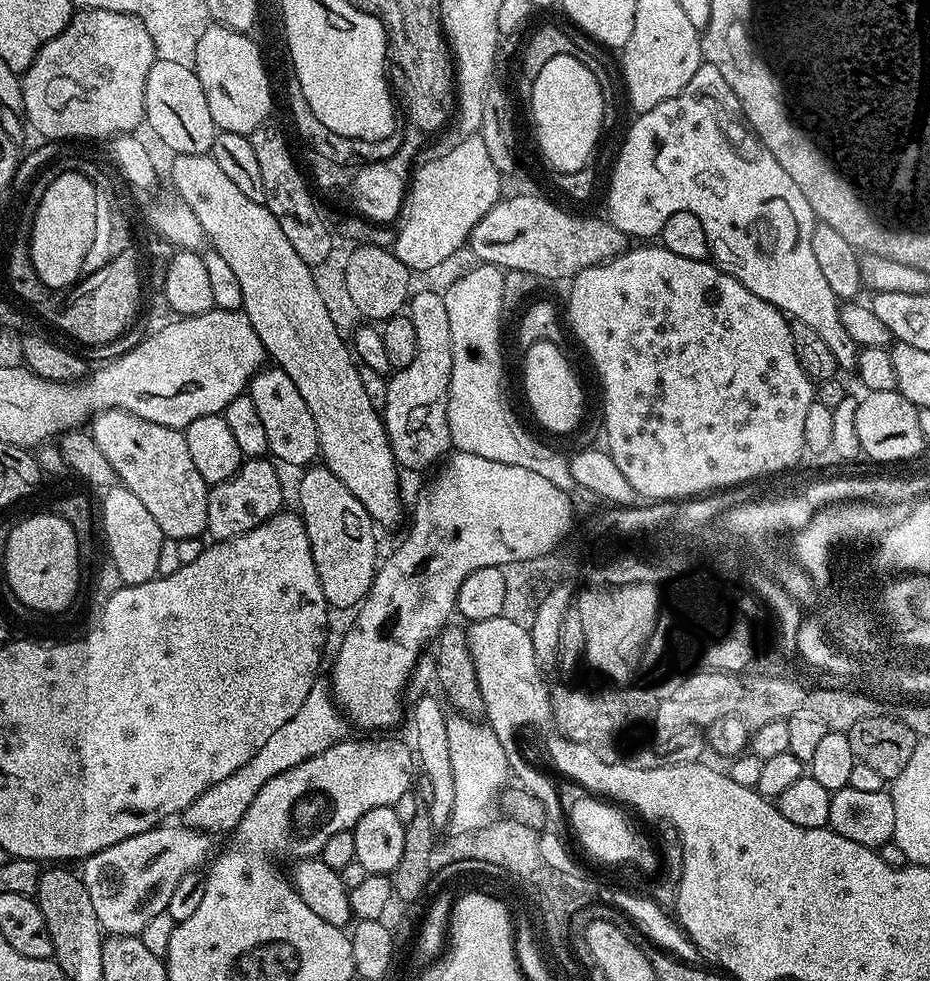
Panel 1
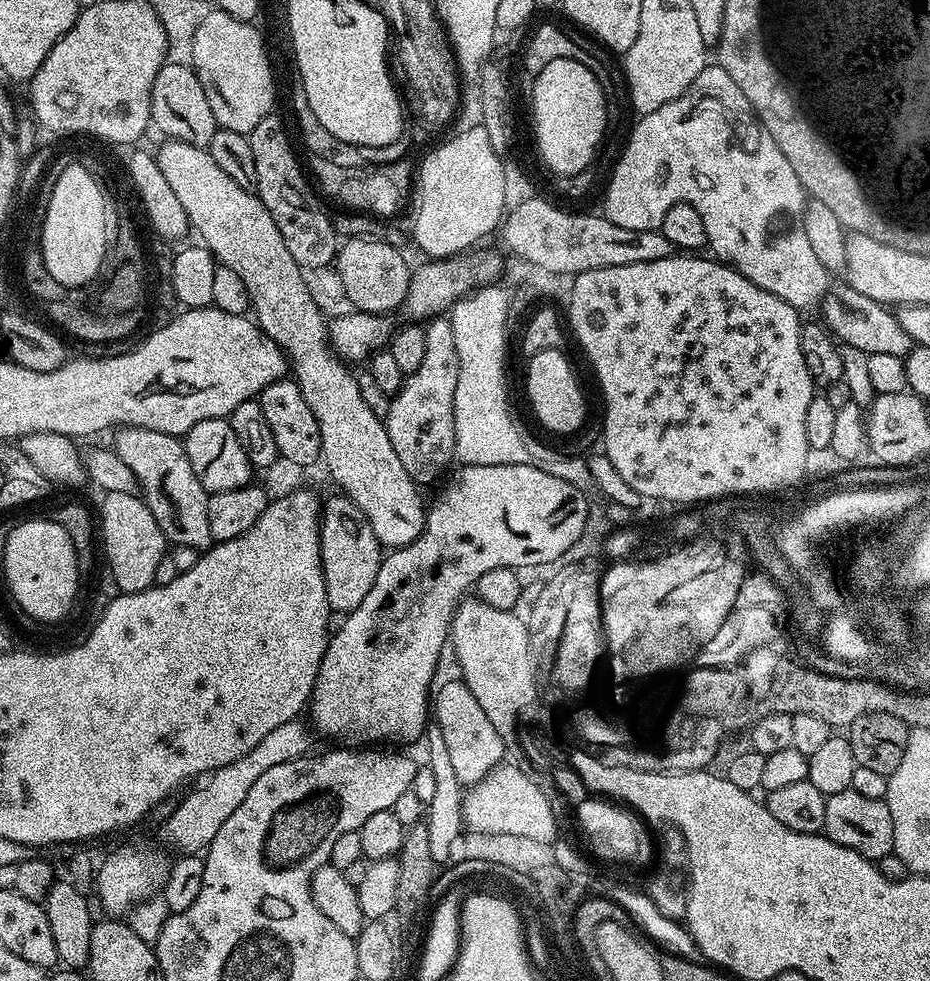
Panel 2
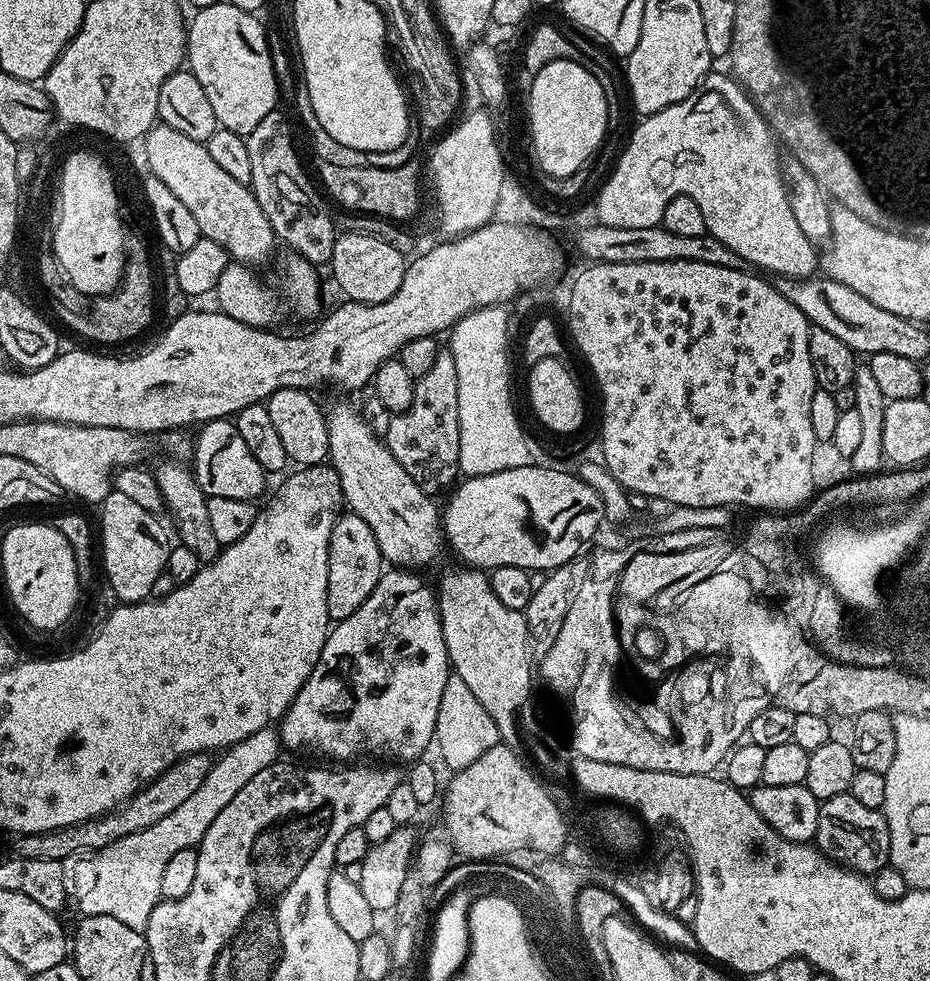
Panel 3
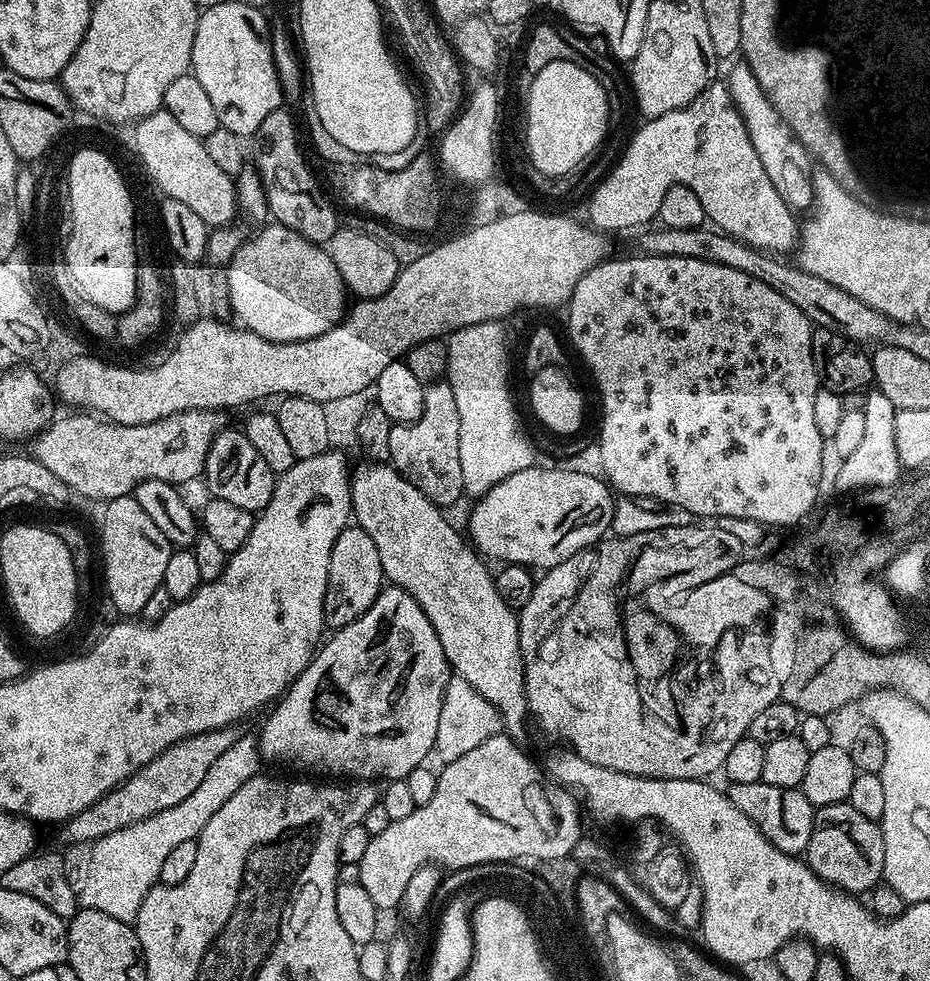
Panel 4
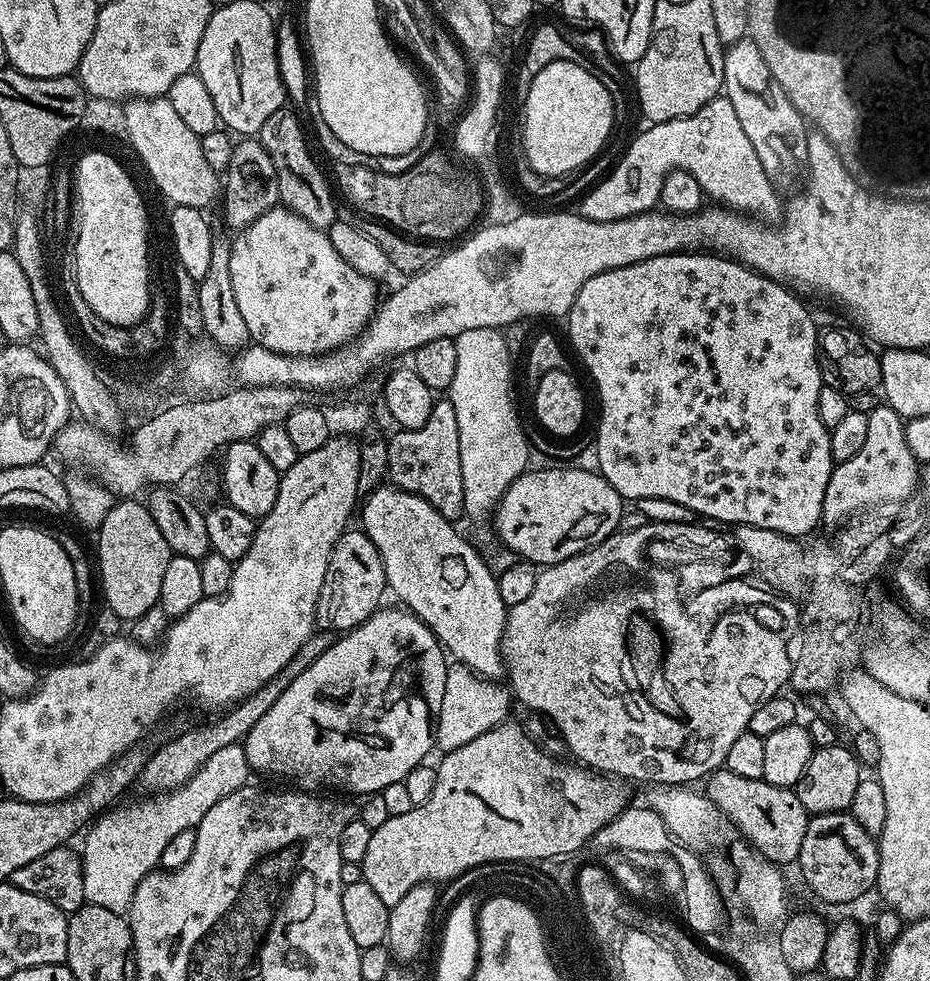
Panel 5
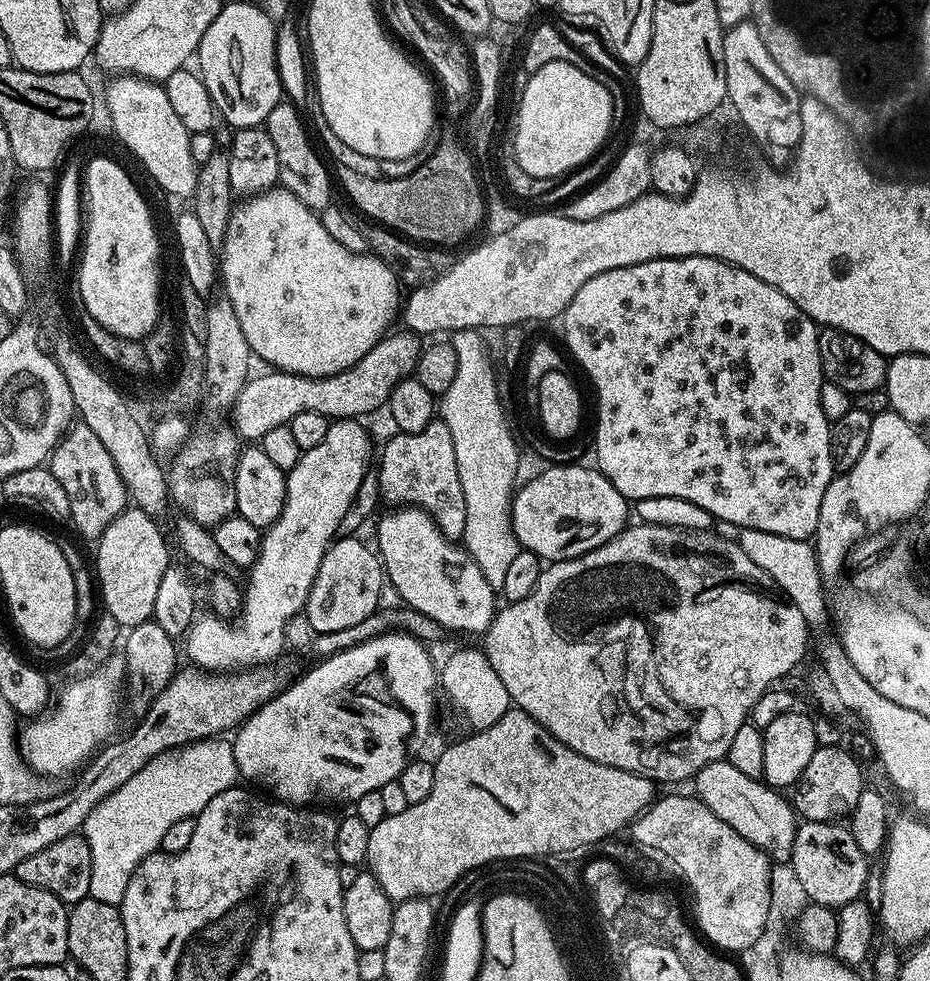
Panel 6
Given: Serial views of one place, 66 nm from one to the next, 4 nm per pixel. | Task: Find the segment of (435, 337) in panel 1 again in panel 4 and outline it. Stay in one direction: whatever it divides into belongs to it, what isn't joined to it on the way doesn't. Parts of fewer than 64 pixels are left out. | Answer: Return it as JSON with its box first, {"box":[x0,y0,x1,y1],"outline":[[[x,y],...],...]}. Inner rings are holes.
{"box":[388,378,465,506],"outline":[[[441,378],[424,389],[422,414],[409,424],[393,424],[390,430],[388,460],[397,472],[418,486],[426,498],[441,506],[456,504],[465,495],[462,478],[462,458],[458,454],[460,423],[458,402],[447,379]]]}

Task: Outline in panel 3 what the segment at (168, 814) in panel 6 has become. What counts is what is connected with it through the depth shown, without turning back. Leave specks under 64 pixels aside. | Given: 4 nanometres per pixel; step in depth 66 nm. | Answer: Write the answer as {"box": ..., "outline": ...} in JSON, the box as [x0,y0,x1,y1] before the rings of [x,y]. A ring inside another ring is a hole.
{"box":[78,726,282,932],"outline":[[[272,726],[258,730],[258,734],[252,734],[250,738],[238,742],[232,748],[223,749],[222,755],[219,757],[221,760],[217,759],[213,763],[206,782],[202,782],[202,786],[198,786],[198,790],[194,790],[194,794],[190,794],[190,798],[186,798],[186,802],[182,802],[182,806],[178,806],[178,810],[166,814],[166,818],[162,818],[162,822],[158,822],[138,834],[126,834],[126,838],[118,838],[118,842],[102,849],[98,858],[98,878],[95,879],[95,885],[90,894],[78,900],[79,915],[110,914],[110,918],[118,918],[118,922],[130,926],[130,930],[143,932],[150,922],[150,914],[154,910],[154,906],[162,899],[160,894],[162,870],[166,870],[166,862],[170,862],[170,858],[174,858],[174,854],[178,854],[178,850],[196,848],[202,842],[206,830],[210,830],[210,826],[214,826],[214,818],[218,818],[222,809],[234,799],[234,794],[238,794],[238,790],[242,790],[242,786],[246,786],[246,782],[250,782],[250,778],[254,778],[254,774],[266,770],[266,766],[277,763],[281,759],[280,752],[282,753],[280,734]]]}

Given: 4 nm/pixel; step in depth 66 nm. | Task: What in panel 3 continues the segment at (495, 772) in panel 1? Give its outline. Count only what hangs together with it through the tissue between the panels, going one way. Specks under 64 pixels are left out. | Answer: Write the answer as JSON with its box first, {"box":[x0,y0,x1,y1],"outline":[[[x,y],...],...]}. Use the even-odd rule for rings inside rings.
{"box":[433,674,500,772],"outline":[[[455,674],[449,675],[442,692],[441,705],[438,708],[438,722],[435,723],[433,736],[435,747],[438,746],[445,764],[457,772],[476,761],[488,749],[499,743],[500,735],[494,718],[487,713],[478,698],[470,691],[470,686]]]}

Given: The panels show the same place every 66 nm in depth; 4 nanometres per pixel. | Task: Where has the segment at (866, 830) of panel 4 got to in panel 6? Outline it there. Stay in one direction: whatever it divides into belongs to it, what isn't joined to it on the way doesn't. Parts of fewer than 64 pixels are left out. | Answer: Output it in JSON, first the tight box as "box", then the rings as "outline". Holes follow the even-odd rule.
{"box":[790,820,870,910],"outline":[[[804,820],[796,829],[790,863],[811,903],[838,910],[846,906],[846,902],[854,902],[864,895],[870,857],[854,842],[854,834],[847,823]]]}

